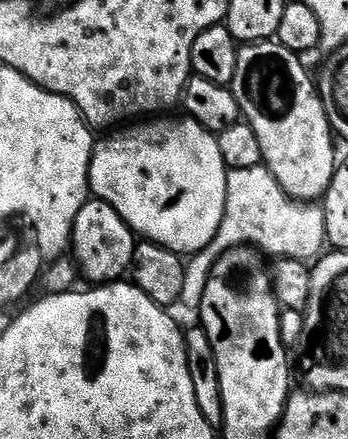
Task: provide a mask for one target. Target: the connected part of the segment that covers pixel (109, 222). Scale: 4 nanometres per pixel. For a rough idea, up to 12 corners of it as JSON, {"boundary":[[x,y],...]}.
{"boundary":[[87,199],[70,235],[80,272],[118,282],[136,234],[108,202]]}

